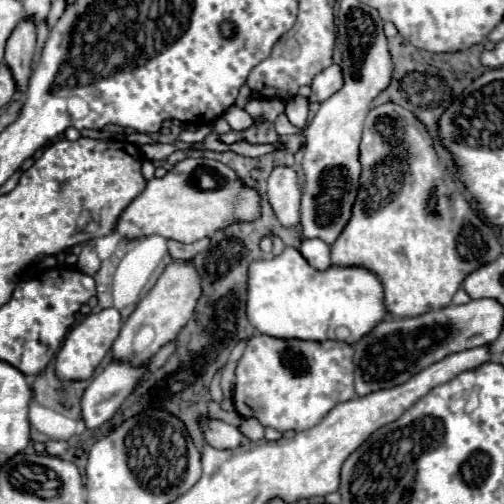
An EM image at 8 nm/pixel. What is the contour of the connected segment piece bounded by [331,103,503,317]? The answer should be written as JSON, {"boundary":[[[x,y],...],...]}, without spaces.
{"boundary":[[[385,103],[381,107],[375,107],[369,111],[367,115],[367,121],[365,121],[365,127],[363,127],[363,141],[359,145],[359,163],[361,163],[361,177],[359,177],[359,189],[357,189],[357,197],[355,197],[355,203],[353,203],[353,209],[351,209],[351,217],[349,217],[349,223],[345,225],[345,229],[341,231],[341,235],[337,237],[337,241],[331,245],[331,261],[333,265],[363,265],[367,269],[371,269],[373,273],[377,273],[377,277],[381,279],[383,283],[383,289],[385,289],[385,305],[387,305],[387,311],[393,315],[393,317],[417,317],[417,315],[423,315],[427,313],[429,309],[441,309],[441,307],[447,307],[453,299],[453,295],[457,293],[457,289],[461,287],[463,279],[473,273],[475,269],[487,265],[487,263],[493,263],[501,253],[503,253],[503,247],[501,247],[501,241],[499,241],[499,235],[495,233],[493,227],[489,227],[485,223],[485,219],[473,209],[471,201],[467,201],[463,195],[455,195],[447,189],[447,183],[445,183],[445,177],[449,173],[449,169],[443,165],[443,161],[439,159],[437,155],[437,149],[435,149],[435,139],[431,137],[431,133],[427,131],[427,127],[407,109],[399,107],[399,105],[393,105],[393,103]]]}

